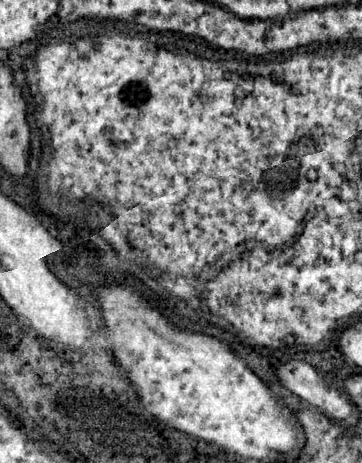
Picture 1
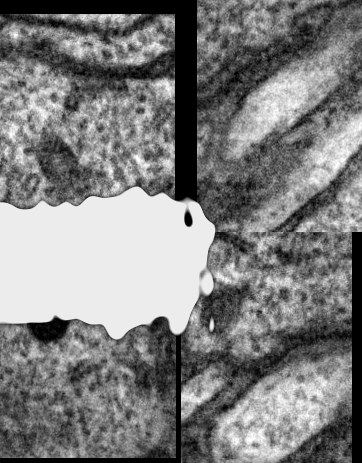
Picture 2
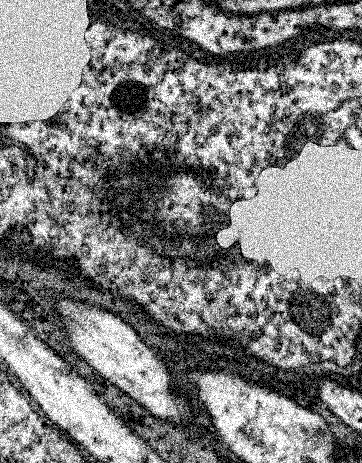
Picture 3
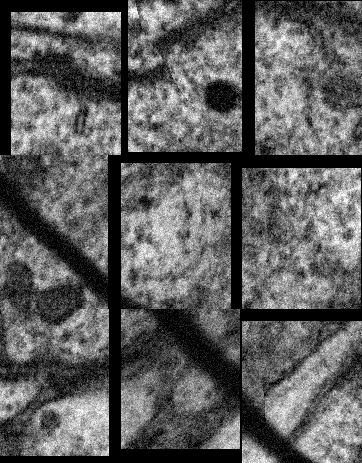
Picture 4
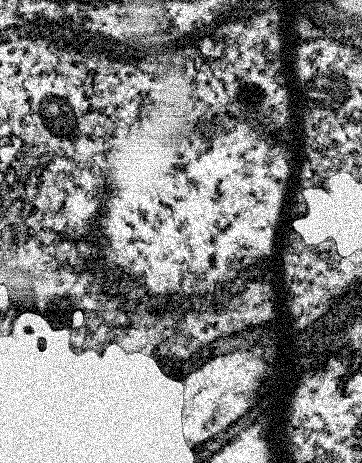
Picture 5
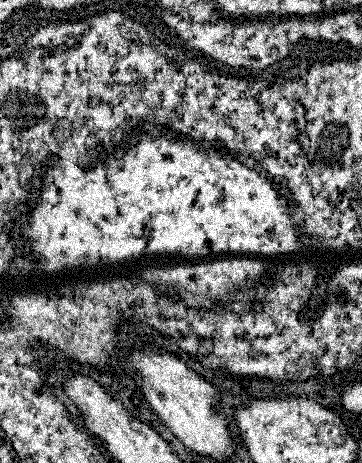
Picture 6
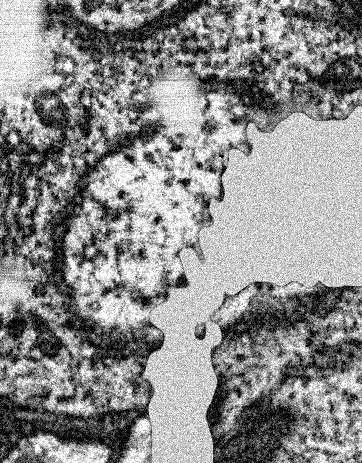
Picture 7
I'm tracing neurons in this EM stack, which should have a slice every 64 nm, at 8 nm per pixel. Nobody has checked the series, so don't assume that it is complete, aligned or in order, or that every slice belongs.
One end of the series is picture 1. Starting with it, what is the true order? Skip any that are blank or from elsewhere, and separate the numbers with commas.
1, 2, 3, 4, 5, 6, 7

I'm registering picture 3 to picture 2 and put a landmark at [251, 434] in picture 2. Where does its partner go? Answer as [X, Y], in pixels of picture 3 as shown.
[281, 435]

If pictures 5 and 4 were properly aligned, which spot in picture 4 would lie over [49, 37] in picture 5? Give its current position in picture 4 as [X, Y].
[50, 70]

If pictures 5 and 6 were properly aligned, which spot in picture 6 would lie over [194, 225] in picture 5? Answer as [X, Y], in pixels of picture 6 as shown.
[170, 243]

